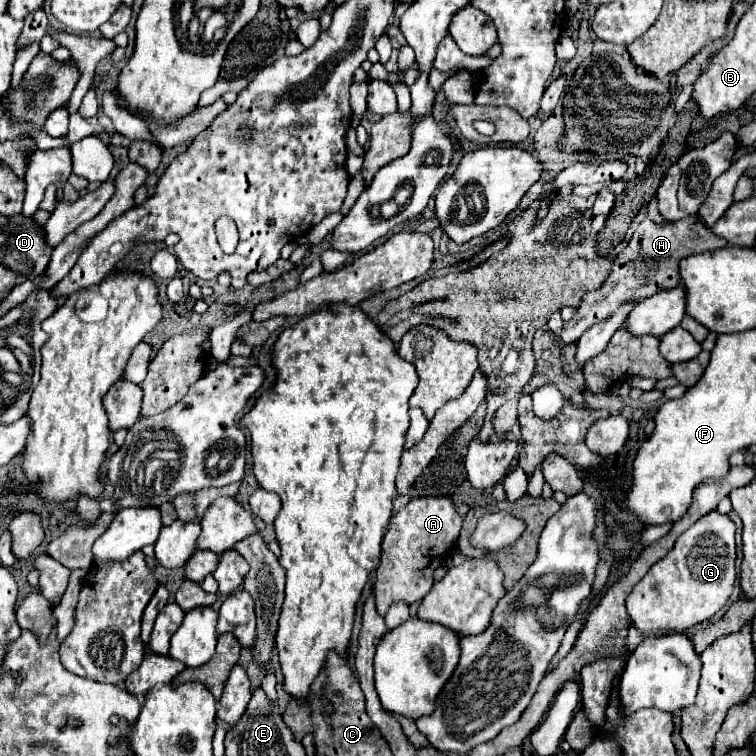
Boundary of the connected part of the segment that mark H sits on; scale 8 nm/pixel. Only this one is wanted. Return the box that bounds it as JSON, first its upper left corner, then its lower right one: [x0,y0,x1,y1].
[561,217,727,343]

